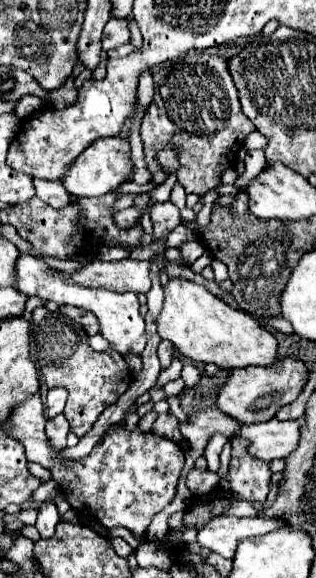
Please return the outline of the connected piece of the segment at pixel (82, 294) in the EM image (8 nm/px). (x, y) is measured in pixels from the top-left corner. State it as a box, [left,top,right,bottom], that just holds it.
[16,254,146,356]

